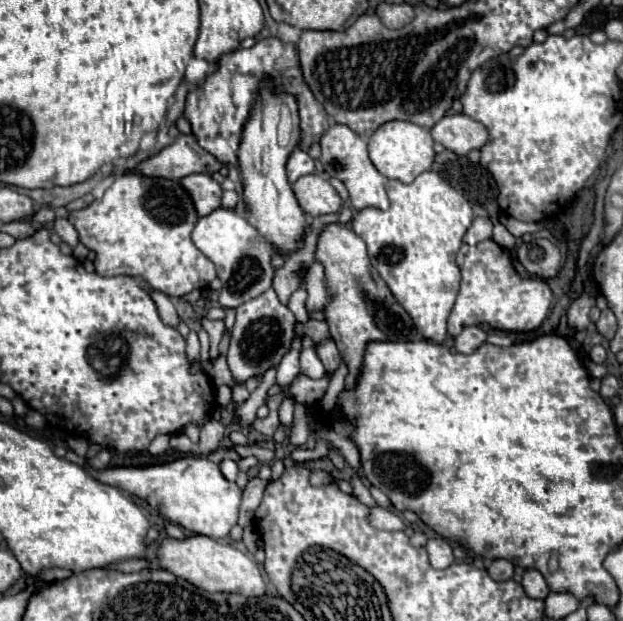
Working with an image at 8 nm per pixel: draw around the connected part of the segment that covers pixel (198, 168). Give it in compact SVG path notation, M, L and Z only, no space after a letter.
M180 135L172 145L164 147L158 155L140 163L138 171L150 177L166 177L180 181L192 173L216 173L224 165L198 145L194 135Z

